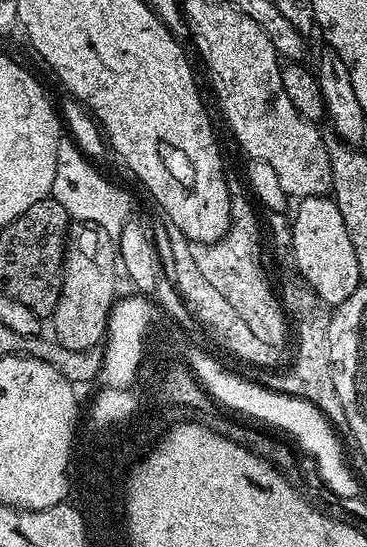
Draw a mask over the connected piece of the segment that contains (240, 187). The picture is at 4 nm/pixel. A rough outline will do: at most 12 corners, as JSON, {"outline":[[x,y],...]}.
{"outline":[[231,179],[234,230],[194,249],[251,335],[286,341],[288,314],[262,266],[258,217]]}

